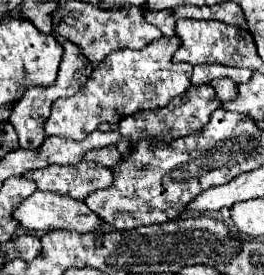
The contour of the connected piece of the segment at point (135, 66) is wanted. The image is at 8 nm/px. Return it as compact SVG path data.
M160 37L140 51L118 49L106 57L84 83L84 87L66 99L52 105L52 113L44 125L46 135L58 135L74 141L86 139L100 123L118 123L136 111L154 111L166 107L174 97L190 87L192 65L170 63L176 49L182 45L180 37Z

